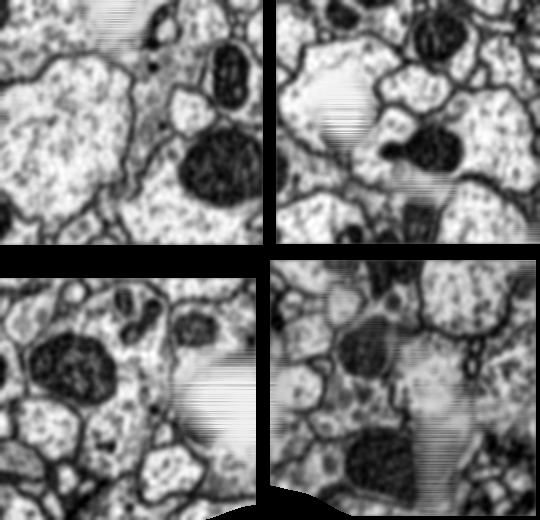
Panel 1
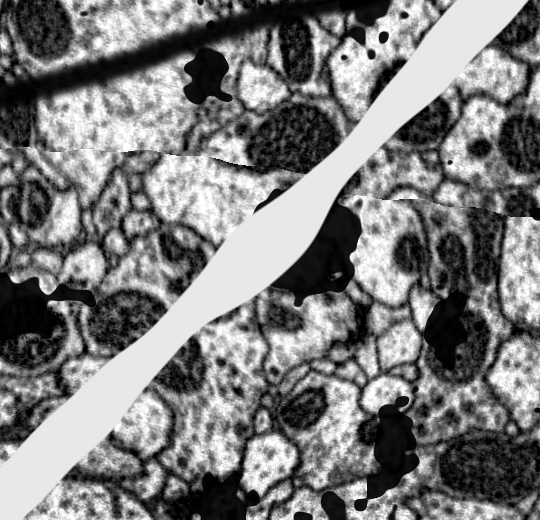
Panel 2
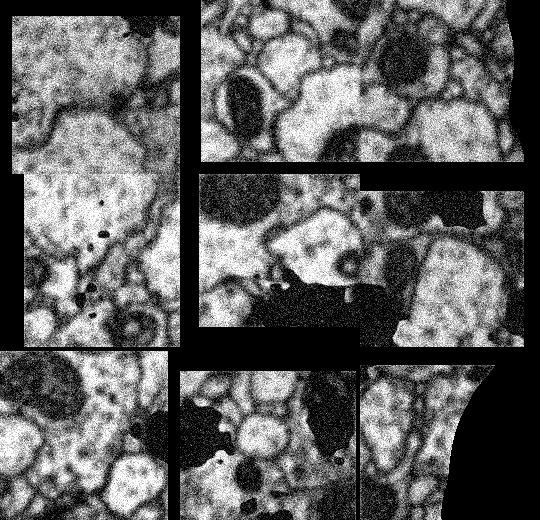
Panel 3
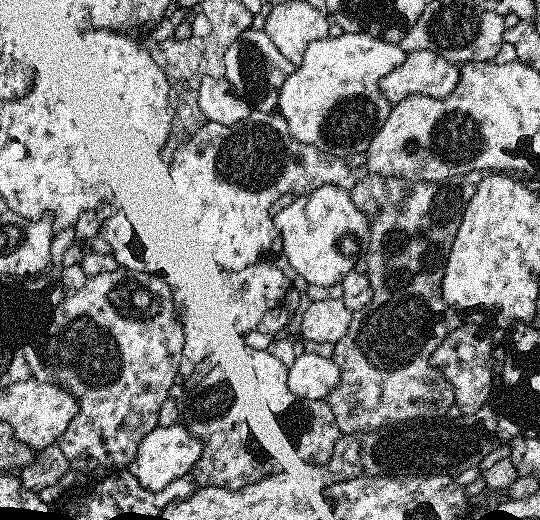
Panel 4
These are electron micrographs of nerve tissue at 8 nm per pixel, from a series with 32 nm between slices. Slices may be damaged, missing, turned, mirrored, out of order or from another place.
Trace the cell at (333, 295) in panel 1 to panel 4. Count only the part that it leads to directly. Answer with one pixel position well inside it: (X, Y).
(358, 292)

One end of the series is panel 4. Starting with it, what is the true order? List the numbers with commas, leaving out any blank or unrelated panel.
4, 3, 2, 1

